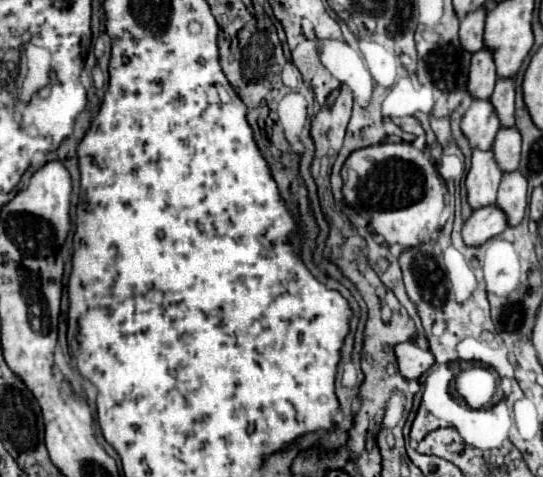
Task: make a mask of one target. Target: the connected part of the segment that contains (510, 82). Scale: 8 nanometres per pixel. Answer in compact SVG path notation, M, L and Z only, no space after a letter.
M499 78L491 102L497 110L501 126L515 124L515 78Z

